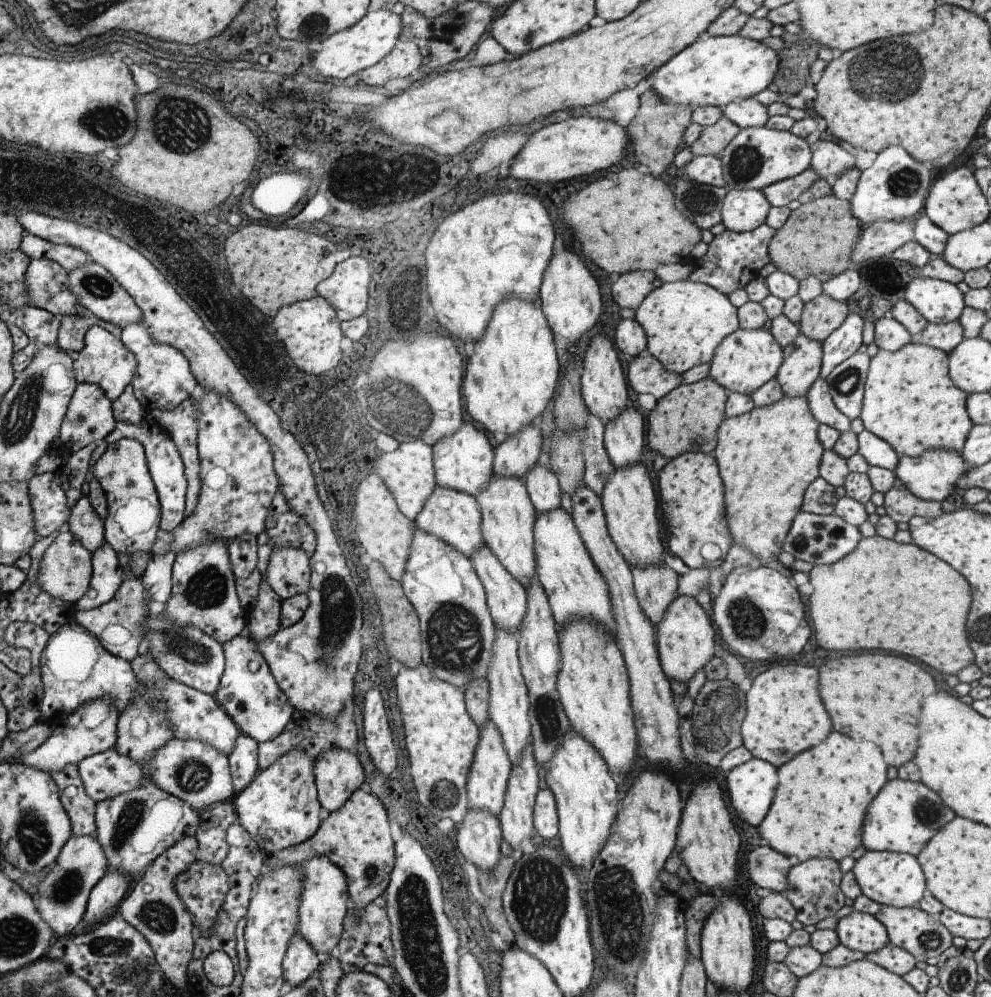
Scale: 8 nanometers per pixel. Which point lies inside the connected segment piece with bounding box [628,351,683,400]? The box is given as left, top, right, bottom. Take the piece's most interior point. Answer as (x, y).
(648, 375)

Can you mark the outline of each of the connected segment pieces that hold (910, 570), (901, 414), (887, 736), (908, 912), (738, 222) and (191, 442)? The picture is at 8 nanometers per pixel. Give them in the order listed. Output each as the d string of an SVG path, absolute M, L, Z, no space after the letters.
M878 534L862 537L848 556L834 564L813 566L808 576L814 586L814 592L808 598L810 618L822 618L828 626L832 620L840 622L840 618L850 616L854 624L860 626L860 646L856 648L876 648L900 656L912 656L942 674L957 675L963 668L975 664L974 652L968 646L966 636L966 619L972 606L971 586L950 564L916 544L900 543Z
M915 338L910 344L894 352L880 349L871 358L860 418L864 428L888 442L898 453L899 458L922 456L922 452L930 448L946 448L961 452L973 426L967 410L968 395L950 378L949 354L940 348L922 344Z
M862 652L828 660L820 666L820 696L834 730L860 736L884 752L888 766L902 766L918 748L918 716L922 700L938 692L934 678L920 664L886 652Z
M883 905L875 917L886 927L890 944L910 952L917 961L937 958L952 946L953 934L940 922L936 916L926 914L920 907L894 907Z
M729 189L722 203L722 223L732 232L751 231L766 222L770 210L772 205L761 190Z
M187 399L173 410L152 410L148 418L156 422L158 426L162 426L180 450L187 480L184 514L189 517L198 506L202 484L200 449L197 445L198 410L194 402Z

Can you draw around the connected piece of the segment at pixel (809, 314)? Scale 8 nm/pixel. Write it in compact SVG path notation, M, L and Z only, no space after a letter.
M822 294L803 303L799 334L814 342L822 342L846 320L848 312L846 302Z

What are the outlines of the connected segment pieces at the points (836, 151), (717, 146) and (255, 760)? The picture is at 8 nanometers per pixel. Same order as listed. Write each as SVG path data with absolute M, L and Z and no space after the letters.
M819 140L812 145L811 167L822 179L839 176L842 172L854 168L855 156L832 140Z
M721 116L718 122L704 127L700 139L690 146L695 156L720 156L721 152L740 134L740 126L729 117Z
M242 733L228 756L232 768L233 787L236 793L242 792L253 782L260 770L260 742Z

